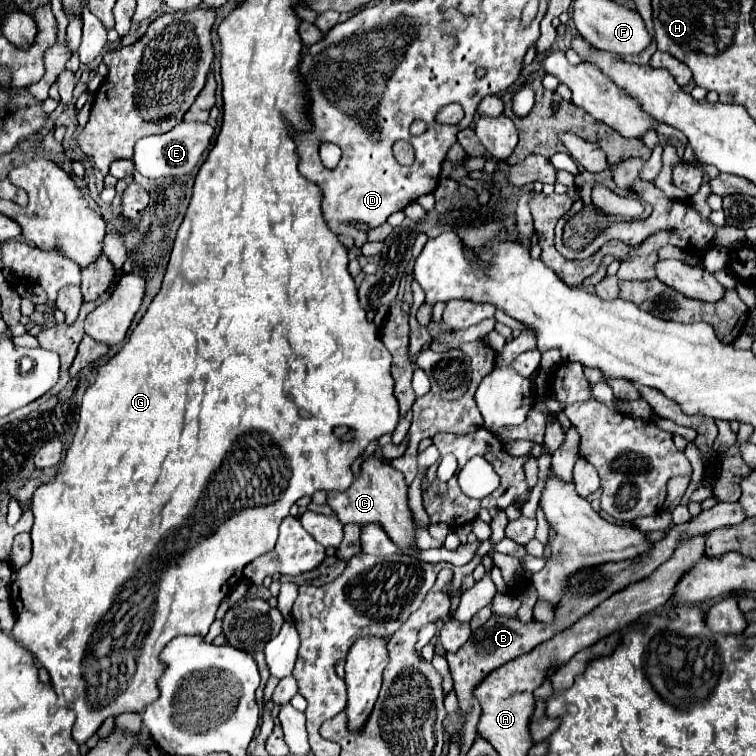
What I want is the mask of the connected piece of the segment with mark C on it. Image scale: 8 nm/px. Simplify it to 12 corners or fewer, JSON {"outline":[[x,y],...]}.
{"outline":[[366,458],[348,490],[328,494],[342,524],[380,524],[418,550],[408,484]]}

